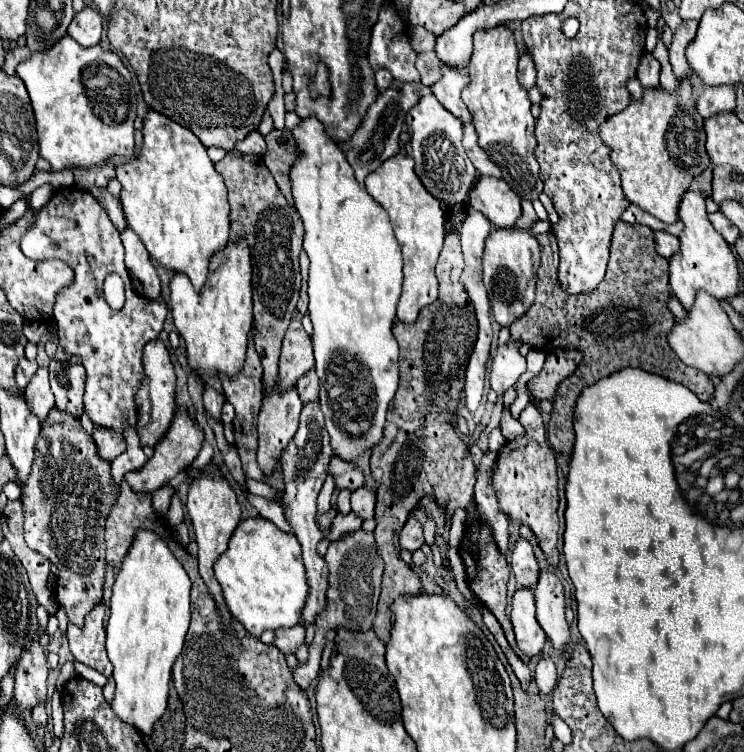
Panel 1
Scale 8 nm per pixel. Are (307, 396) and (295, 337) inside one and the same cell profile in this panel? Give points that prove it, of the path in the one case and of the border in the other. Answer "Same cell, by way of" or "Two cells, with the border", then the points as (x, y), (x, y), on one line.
Two cells, with the border (296, 385), (296, 382), (300, 379), (300, 376), (303, 376), (304, 374), (306, 374), (306, 372), (309, 372), (311, 369), (315, 369)

